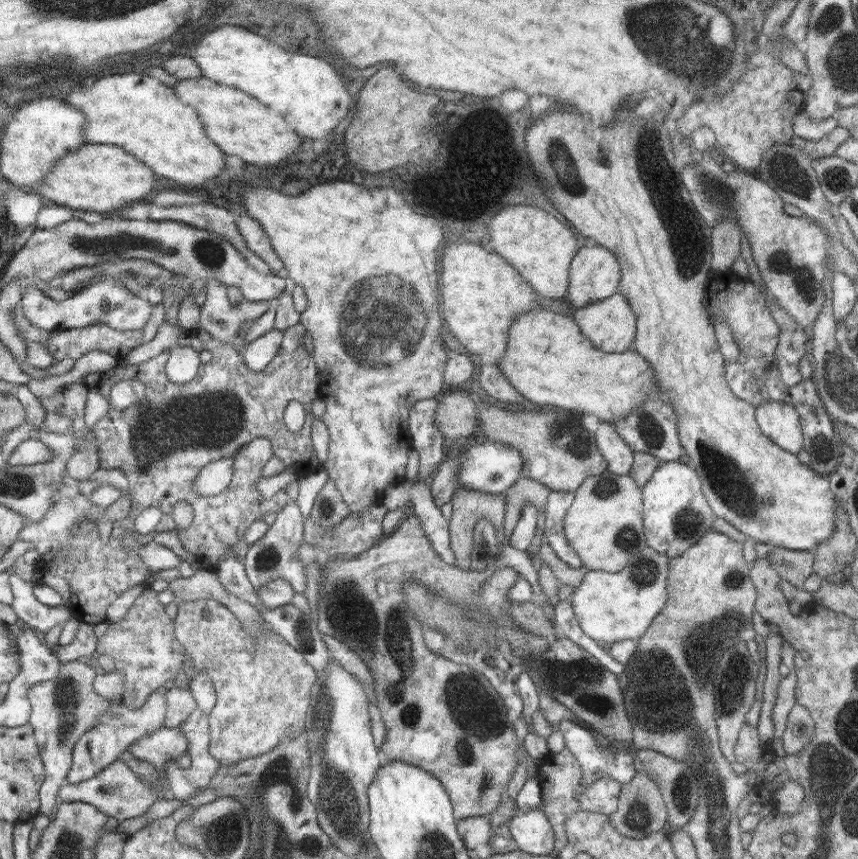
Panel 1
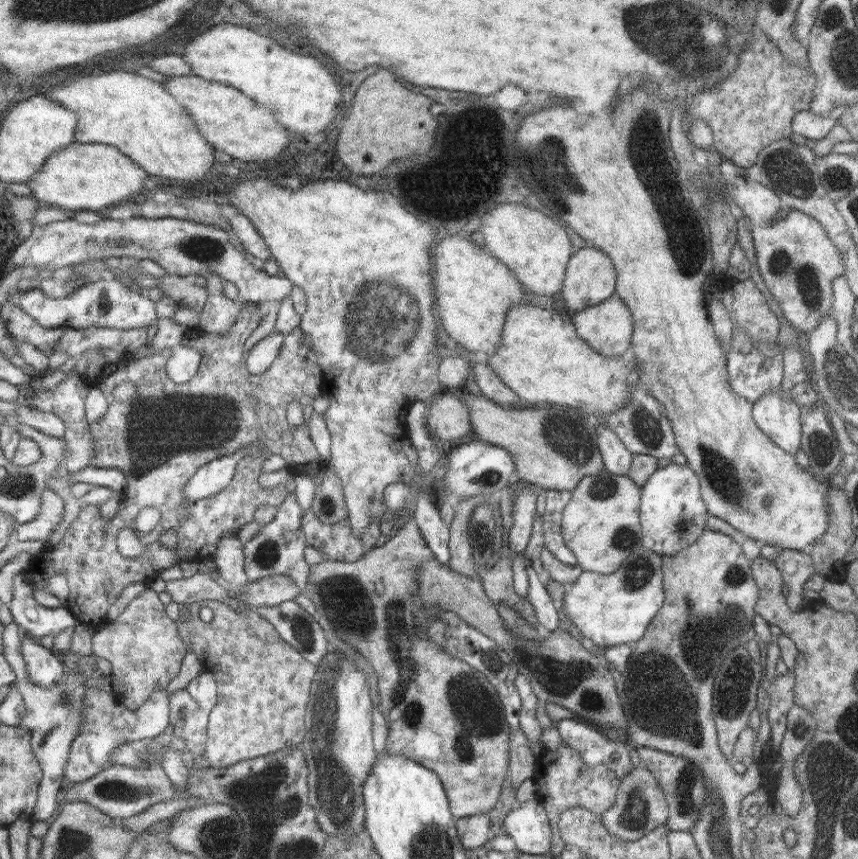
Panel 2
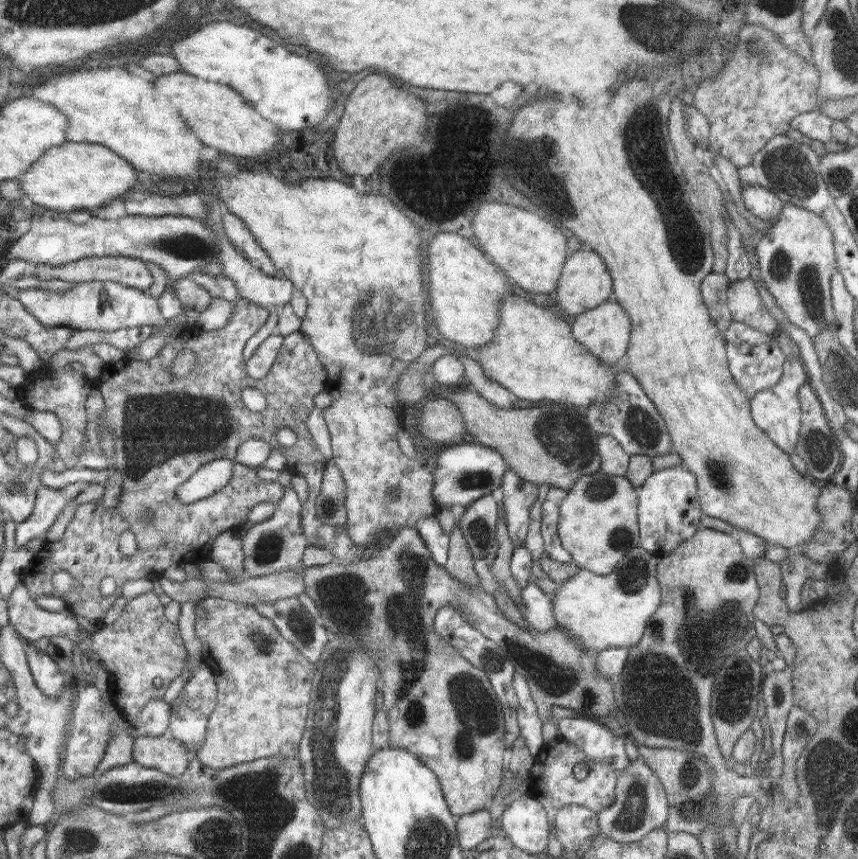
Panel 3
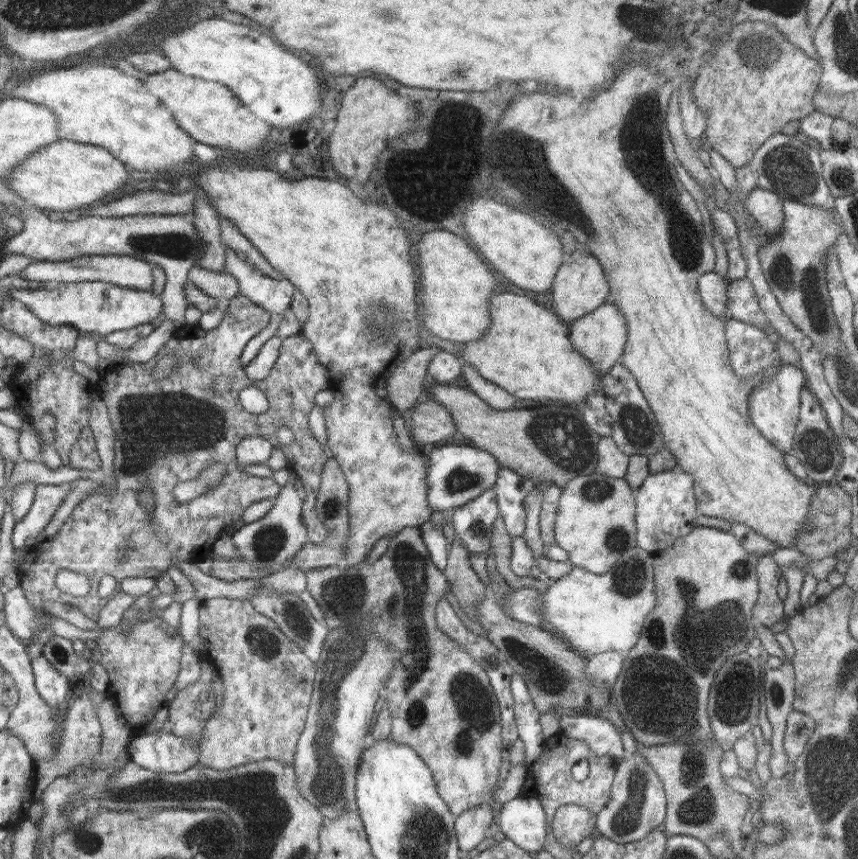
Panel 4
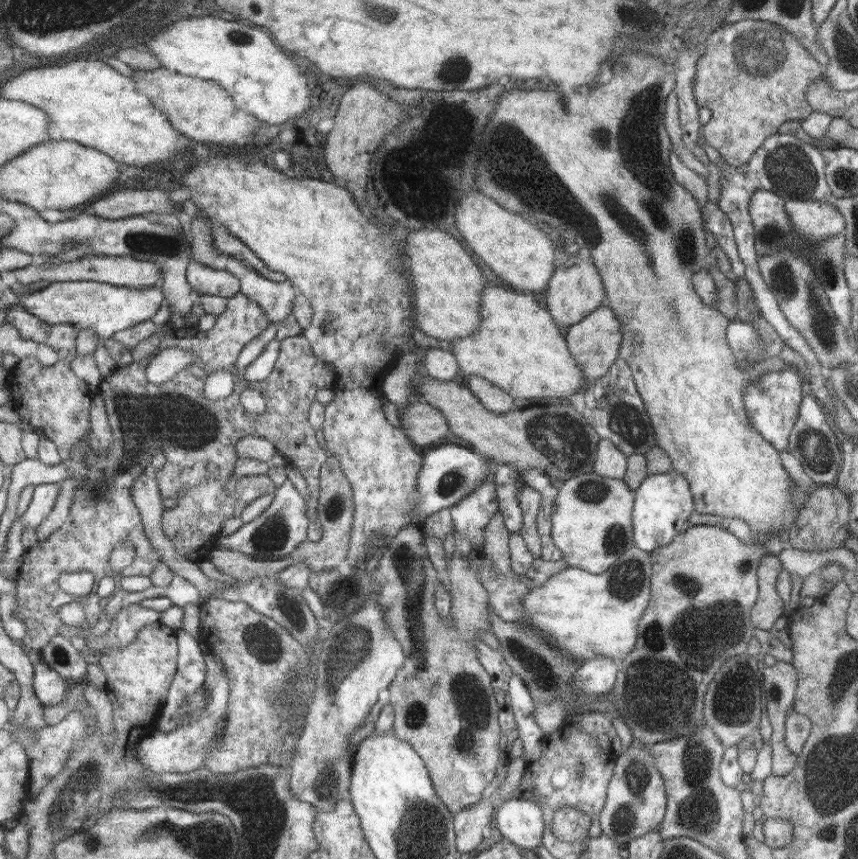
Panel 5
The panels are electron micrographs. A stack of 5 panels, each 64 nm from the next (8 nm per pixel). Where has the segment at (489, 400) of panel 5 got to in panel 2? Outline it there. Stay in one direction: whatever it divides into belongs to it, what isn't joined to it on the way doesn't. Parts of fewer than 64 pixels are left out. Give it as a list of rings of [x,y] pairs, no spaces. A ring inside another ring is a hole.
[[[473,364],[471,372],[473,372],[473,380],[477,382],[477,386],[485,398],[489,398],[501,406],[519,402],[521,396],[517,396],[517,392],[513,392],[507,384],[503,384],[497,378],[497,374],[489,368],[489,364]]]

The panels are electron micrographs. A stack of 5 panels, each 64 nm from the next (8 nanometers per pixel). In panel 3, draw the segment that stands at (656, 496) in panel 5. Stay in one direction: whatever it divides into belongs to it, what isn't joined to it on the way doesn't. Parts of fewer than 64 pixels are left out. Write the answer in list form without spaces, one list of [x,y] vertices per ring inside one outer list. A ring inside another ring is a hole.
[[[663,468],[653,472],[641,486],[637,486],[637,520],[641,548],[649,552],[673,552],[681,546],[683,540],[695,536],[701,530],[701,520],[705,512],[699,508],[697,496],[697,476],[687,468]]]

